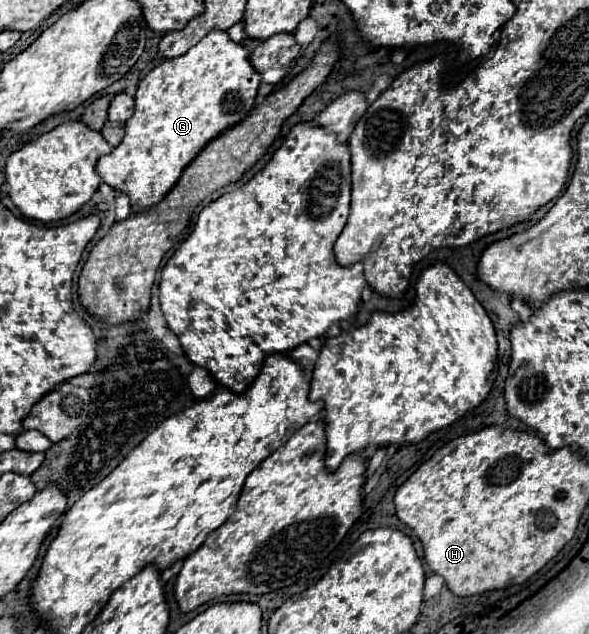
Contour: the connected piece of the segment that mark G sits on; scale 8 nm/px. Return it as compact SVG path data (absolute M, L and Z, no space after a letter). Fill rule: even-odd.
M212 29L206 37L196 43L190 51L180 57L166 59L158 67L154 67L138 85L134 95L136 111L126 121L126 135L120 145L112 149L112 153L102 155L98 159L96 171L104 183L112 185L118 191L130 195L132 209L156 205L178 181L182 169L200 153L200 149L212 141L216 135L236 125L254 105L256 93L260 85L260 73L252 67L248 49L242 43L236 43L222 29Z

